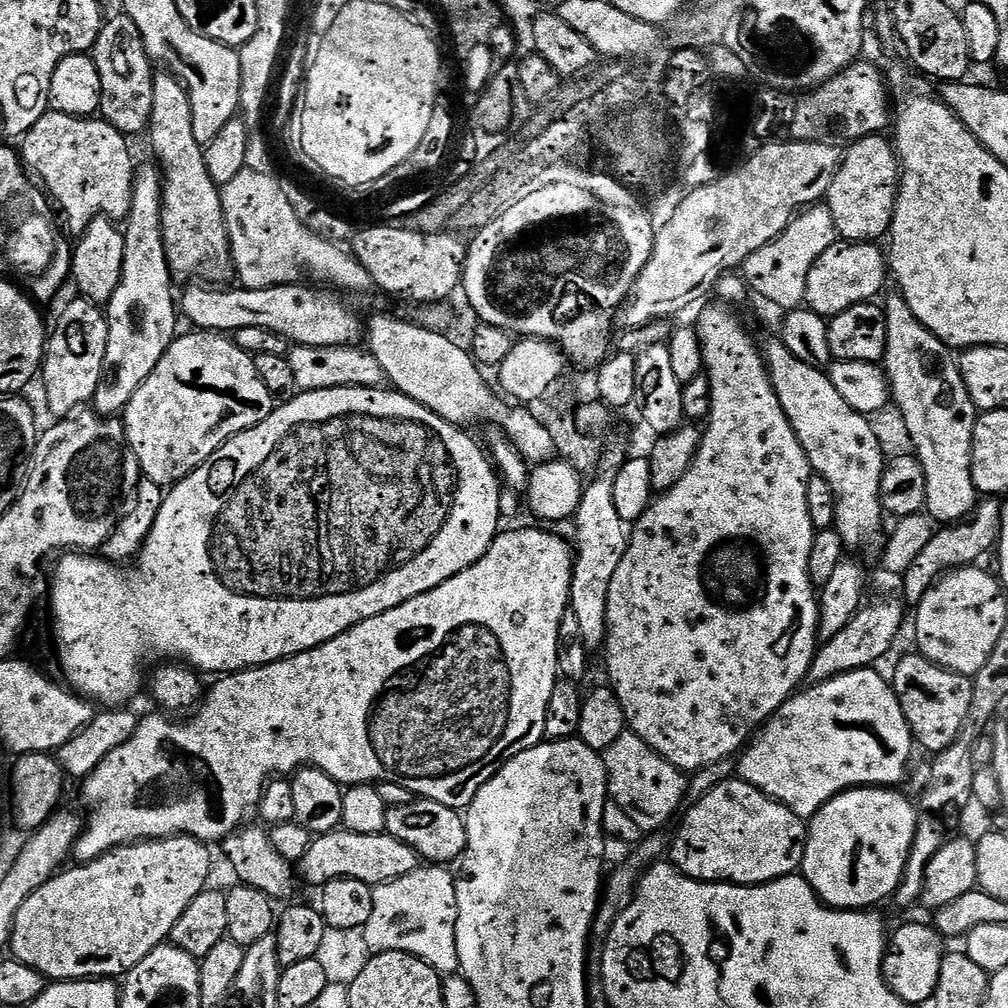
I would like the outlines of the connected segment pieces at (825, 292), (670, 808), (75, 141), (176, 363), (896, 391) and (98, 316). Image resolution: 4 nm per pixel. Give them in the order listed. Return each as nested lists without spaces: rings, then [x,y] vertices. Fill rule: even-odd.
[[[837,239],[836,243],[810,266],[810,278],[806,278],[804,304],[819,316],[831,318],[850,310],[850,306],[866,304],[877,299],[876,295],[890,280],[890,264],[881,245],[866,240]]]
[[[625,730],[602,755],[611,801],[622,806],[643,833],[663,829],[688,796],[690,782],[687,775],[631,730]]]
[[[51,110],[44,113],[44,116],[38,122],[34,122],[34,126],[31,128],[24,137],[22,137],[22,144],[24,144],[24,150],[22,149],[23,163],[27,165],[33,173],[34,171],[40,175],[39,183],[46,189],[47,195],[53,200],[56,199],[60,203],[62,211],[68,215],[68,228],[75,234],[82,234],[90,226],[90,222],[94,222],[99,216],[107,216],[109,220],[113,222],[124,222],[131,210],[131,198],[132,198],[132,184],[134,175],[134,152],[130,147],[128,148],[129,141],[126,139],[123,132],[118,131],[114,126],[110,126],[102,118],[85,118],[82,116],[71,116],[70,114],[62,114],[61,112],[53,112]]]
[[[195,330],[188,336],[175,337],[153,372],[130,398],[122,419],[128,445],[134,450],[143,475],[167,490],[202,466],[227,440],[258,426],[273,407],[274,398],[258,374],[255,359],[242,351],[235,339],[219,332]]]
[[[893,294],[883,305],[886,314],[886,354],[882,367],[888,377],[890,396],[895,407],[905,415],[906,425],[913,438],[914,455],[926,474],[926,512],[940,526],[963,522],[975,513],[978,493],[972,477],[972,443],[978,409],[966,390],[966,382],[960,373],[960,365],[953,349],[942,343],[918,318],[904,297]]]
[[[75,298],[68,304],[68,309],[56,320],[56,329],[51,329],[46,340],[46,351],[42,365],[42,380],[44,376],[44,396],[48,399],[48,408],[56,418],[68,418],[79,413],[95,398],[95,392],[104,378],[104,359],[106,358],[108,317],[91,300]]]

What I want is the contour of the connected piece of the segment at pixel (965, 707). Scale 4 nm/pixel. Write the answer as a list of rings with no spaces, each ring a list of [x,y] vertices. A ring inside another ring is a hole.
[[[913,654],[904,656],[890,675],[890,683],[906,714],[906,722],[912,731],[912,739],[930,754],[945,751],[958,739],[970,712],[973,681],[957,672],[947,672],[942,666],[926,657]]]

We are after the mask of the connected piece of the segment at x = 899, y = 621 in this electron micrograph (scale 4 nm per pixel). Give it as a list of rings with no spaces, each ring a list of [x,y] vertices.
[[[888,596],[885,600],[876,600],[873,604],[865,603],[856,612],[844,630],[839,631],[834,638],[823,641],[816,649],[816,657],[808,671],[808,680],[812,684],[821,684],[842,673],[855,669],[871,668],[879,665],[879,660],[892,648],[900,627],[904,624],[906,605],[903,599]]]

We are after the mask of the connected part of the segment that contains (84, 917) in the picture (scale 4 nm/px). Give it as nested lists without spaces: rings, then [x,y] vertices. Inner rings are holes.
[[[192,836],[141,840],[51,876],[38,890],[34,890],[34,894],[30,894],[30,898],[26,898],[22,910],[16,915],[11,955],[52,982],[123,977],[131,968],[138,966],[146,954],[171,937],[186,906],[190,906],[190,902],[209,887],[212,852],[208,848],[211,847],[205,841],[195,840]]]

